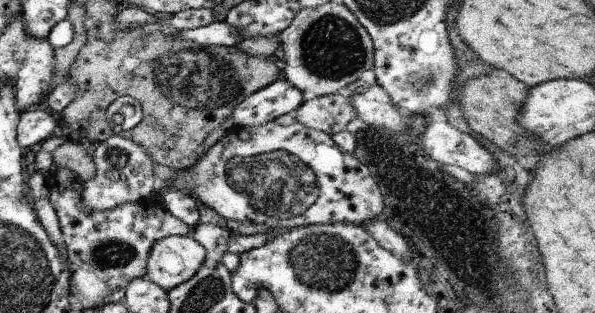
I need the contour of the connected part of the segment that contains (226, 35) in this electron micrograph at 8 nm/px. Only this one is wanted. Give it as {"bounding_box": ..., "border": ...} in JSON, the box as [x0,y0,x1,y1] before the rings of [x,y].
{"bounding_box":[176,21,243,47],"border":[[[214,21],[208,26],[202,26],[194,30],[179,30],[176,36],[180,40],[190,40],[190,42],[196,42],[200,46],[234,47],[243,40],[240,34],[242,32],[236,32],[224,21]]]}

